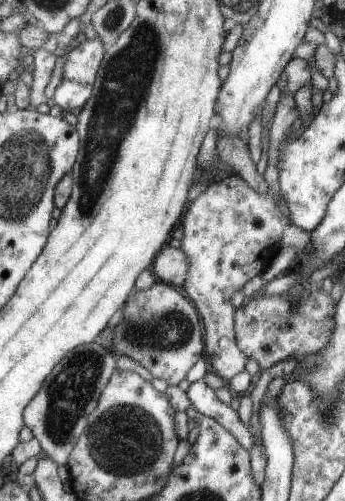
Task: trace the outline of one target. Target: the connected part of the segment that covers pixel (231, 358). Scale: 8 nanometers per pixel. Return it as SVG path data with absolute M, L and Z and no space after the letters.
M236 173L214 181L203 193L199 194L182 216L183 238L179 250L185 254L186 272L181 284L181 290L190 302L196 304L201 318L205 322L205 355L208 371L219 376L223 381L229 381L233 376L244 370L246 357L236 346L235 309L230 298L234 292L241 290L247 280L259 275L263 266L273 258L280 248L280 241L287 228L287 218L279 212L273 202L271 192L259 194L252 190Z

